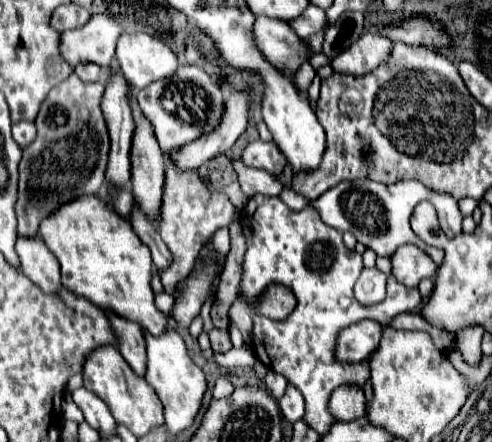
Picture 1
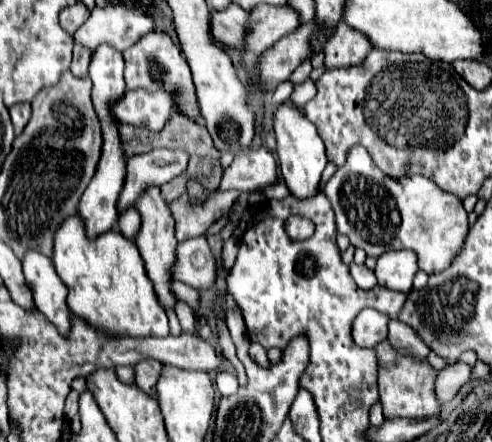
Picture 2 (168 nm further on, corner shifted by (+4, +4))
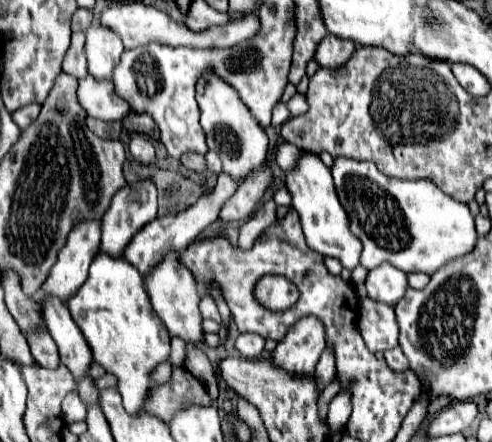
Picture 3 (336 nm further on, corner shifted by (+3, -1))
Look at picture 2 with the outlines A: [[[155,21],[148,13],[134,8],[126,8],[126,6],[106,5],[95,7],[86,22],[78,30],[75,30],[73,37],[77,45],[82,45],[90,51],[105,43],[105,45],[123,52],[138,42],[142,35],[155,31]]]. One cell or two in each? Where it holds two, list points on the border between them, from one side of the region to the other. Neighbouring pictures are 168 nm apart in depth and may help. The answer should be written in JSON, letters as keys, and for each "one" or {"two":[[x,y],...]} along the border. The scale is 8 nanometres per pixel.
{"A":"one"}

